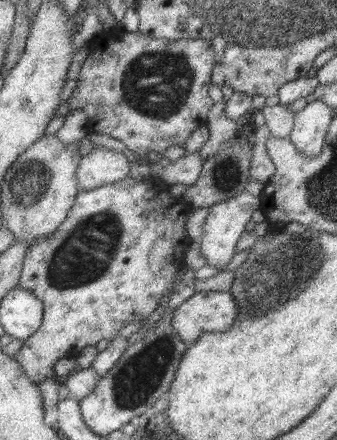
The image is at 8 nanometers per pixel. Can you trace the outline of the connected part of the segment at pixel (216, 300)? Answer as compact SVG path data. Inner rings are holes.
M201 290L175 308L169 325L173 335L188 346L201 333L228 329L236 311L238 308L228 291Z

